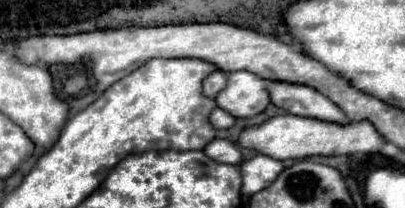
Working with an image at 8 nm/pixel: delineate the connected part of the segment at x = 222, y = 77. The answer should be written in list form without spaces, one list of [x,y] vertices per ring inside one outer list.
[[[212,72],[204,80],[204,94],[208,98],[216,98],[224,88],[226,88],[226,74],[222,74],[222,72]]]

